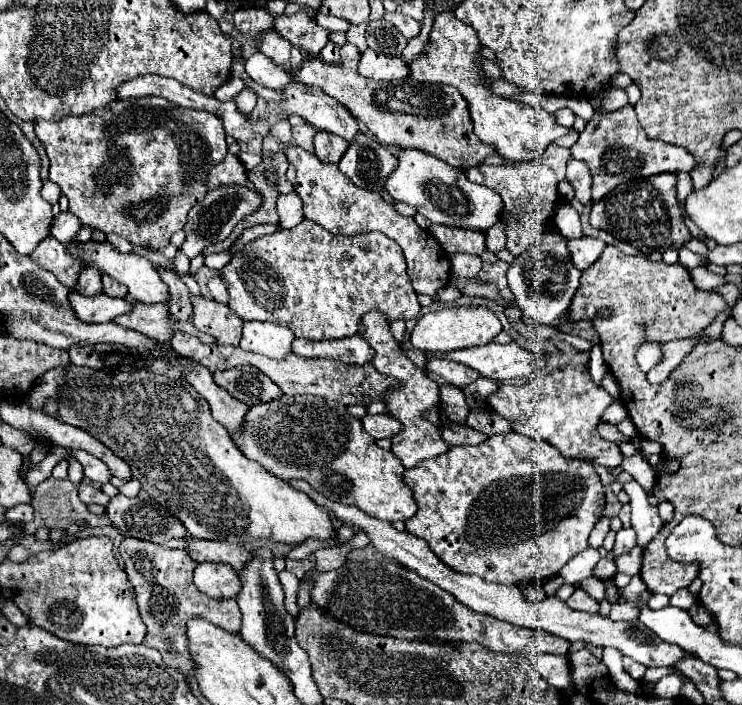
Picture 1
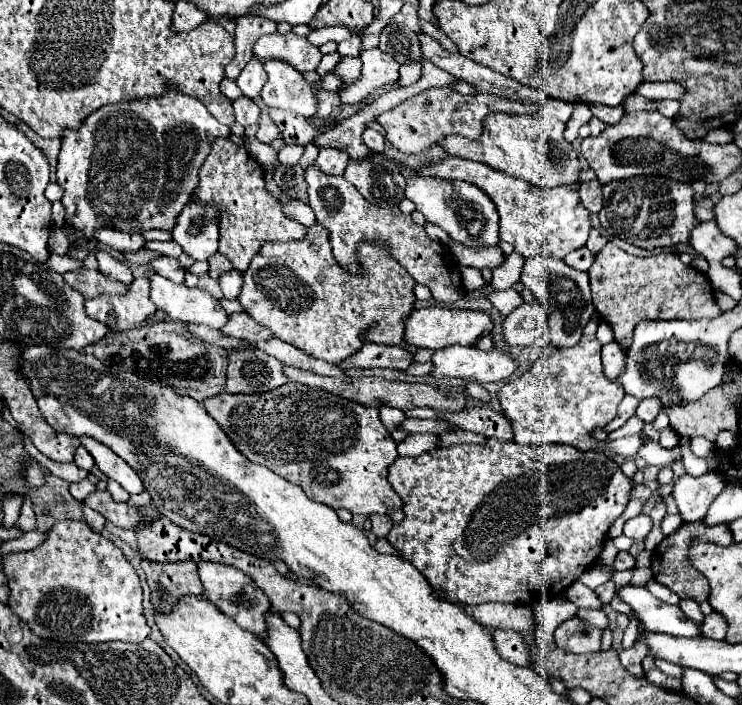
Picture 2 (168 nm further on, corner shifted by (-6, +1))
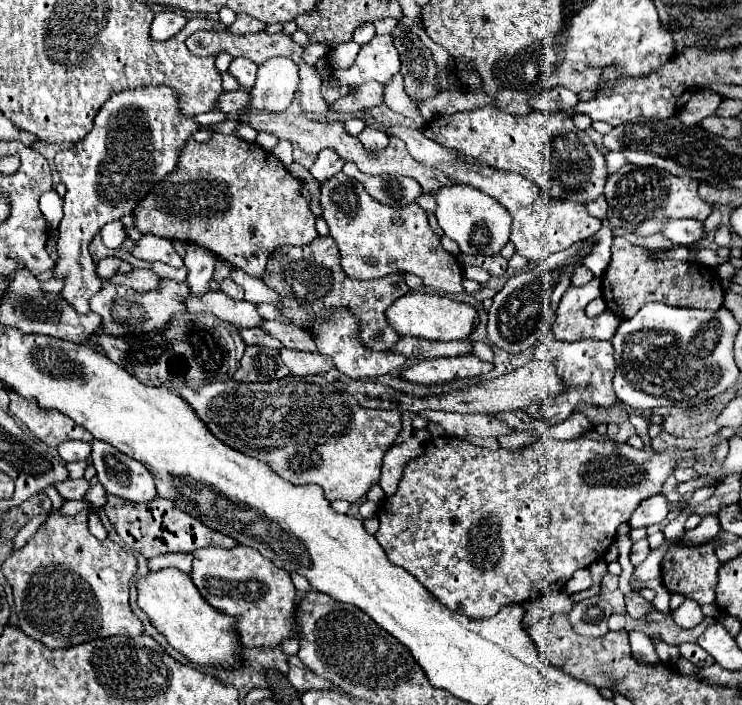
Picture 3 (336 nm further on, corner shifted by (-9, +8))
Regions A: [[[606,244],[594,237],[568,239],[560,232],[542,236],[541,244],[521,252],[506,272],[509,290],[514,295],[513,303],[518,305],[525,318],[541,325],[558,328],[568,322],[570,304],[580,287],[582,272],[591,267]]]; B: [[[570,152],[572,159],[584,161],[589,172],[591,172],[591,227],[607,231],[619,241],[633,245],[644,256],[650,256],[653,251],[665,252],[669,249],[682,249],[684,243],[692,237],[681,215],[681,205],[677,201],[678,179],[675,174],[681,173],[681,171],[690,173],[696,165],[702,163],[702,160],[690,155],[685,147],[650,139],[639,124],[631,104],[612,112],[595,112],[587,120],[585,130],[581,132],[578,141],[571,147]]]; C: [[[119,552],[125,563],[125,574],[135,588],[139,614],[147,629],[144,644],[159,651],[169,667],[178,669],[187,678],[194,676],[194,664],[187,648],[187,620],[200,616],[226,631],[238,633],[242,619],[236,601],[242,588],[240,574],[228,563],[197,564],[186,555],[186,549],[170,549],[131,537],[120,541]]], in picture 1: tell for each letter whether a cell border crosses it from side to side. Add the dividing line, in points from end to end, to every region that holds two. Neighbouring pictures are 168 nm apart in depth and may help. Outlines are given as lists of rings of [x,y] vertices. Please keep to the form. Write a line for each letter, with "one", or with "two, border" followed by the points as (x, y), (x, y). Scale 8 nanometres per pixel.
A: two, border (568, 239), (566, 246), (570, 260), (582, 271)
B: two, border (675, 173), (661, 172), (659, 174), (632, 178), (617, 184), (601, 198), (592, 202)
C: two, border (198, 564), (193, 569), (193, 581), (198, 588), (216, 599), (233, 598), (235, 600)

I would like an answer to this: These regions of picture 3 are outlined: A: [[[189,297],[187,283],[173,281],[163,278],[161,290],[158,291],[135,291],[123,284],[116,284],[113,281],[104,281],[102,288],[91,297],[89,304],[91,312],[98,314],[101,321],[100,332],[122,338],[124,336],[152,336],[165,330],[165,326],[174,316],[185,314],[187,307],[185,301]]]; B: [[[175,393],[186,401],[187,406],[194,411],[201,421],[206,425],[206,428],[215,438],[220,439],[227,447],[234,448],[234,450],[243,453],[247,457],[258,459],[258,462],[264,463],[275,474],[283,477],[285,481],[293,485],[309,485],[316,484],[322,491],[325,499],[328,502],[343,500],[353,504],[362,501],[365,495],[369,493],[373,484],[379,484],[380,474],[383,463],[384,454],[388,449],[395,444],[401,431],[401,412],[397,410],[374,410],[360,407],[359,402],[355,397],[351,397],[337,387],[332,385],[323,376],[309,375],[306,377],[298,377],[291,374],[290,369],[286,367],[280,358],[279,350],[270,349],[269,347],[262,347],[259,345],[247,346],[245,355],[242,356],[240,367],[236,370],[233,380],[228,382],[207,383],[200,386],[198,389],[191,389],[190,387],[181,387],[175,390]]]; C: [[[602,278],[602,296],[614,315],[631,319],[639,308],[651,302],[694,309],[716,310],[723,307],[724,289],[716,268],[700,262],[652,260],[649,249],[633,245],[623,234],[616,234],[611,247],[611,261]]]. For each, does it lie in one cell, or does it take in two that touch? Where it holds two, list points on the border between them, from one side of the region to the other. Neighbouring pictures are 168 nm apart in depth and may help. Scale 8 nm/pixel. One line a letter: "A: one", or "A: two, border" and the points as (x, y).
A: one
B: two, border (290, 374), (269, 381), (238, 382), (235, 379), (233, 380)
C: one

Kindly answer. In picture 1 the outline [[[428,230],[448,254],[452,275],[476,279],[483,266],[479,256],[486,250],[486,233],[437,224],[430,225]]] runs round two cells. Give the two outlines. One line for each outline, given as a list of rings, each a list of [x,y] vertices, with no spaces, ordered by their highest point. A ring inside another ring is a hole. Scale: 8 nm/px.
[[[437,224],[430,225],[428,230],[446,254],[480,256],[486,250],[486,233]]]
[[[456,253],[448,254],[451,262],[452,275],[461,277],[463,279],[476,279],[483,266],[481,257],[476,255]]]

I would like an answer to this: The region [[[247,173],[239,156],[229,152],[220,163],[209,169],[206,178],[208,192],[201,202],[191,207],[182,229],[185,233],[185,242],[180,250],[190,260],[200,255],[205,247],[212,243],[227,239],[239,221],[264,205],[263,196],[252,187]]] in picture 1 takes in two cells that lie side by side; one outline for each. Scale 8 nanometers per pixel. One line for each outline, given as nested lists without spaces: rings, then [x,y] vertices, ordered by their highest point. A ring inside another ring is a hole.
[[[227,152],[224,159],[209,169],[206,178],[208,191],[216,191],[223,186],[252,187],[251,180],[247,176],[247,169],[239,156]]]
[[[223,186],[216,191],[208,191],[205,198],[189,210],[187,221],[182,229],[185,233],[185,242],[180,249],[181,252],[191,260],[200,255],[205,247],[227,239],[235,225],[246,215],[259,210],[263,203],[263,196],[254,187]]]

